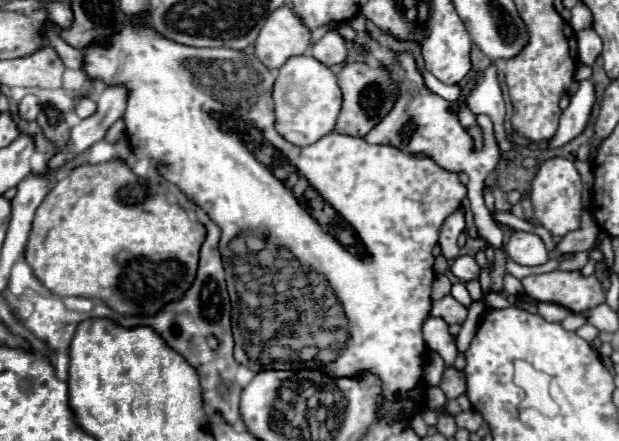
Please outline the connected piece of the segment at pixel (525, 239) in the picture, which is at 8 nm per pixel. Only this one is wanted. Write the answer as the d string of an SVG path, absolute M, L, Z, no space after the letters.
M514 232L510 236L510 242L506 244L506 252L510 260L522 266L540 266L550 260L542 238L530 232Z

